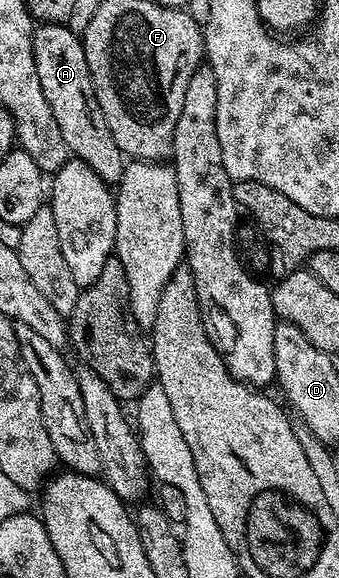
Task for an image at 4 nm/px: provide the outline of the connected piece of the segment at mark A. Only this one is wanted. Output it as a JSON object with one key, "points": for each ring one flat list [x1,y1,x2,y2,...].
{"points":[[66,23,39,24,34,30,32,51,36,63,36,75,40,75,40,87,44,91,44,99,48,99,48,107,52,107,52,115,56,115,60,135,64,135,64,143,71,154,77,160,88,163,88,167,92,167,92,171,96,171,96,175,100,175,102,181,118,182,128,161,116,139,112,139,112,131,108,131,108,123,104,123,104,111,100,111,100,103,96,99,96,87,88,71,88,59,84,59,81,36,73,33]]}

